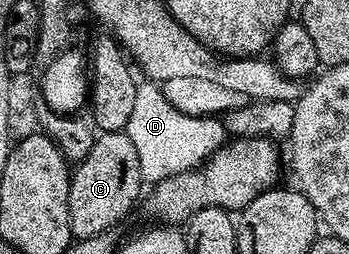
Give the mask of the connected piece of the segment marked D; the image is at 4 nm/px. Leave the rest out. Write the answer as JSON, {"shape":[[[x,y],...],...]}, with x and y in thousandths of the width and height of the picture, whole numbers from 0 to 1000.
{"shape":[[[430,315],[401,319],[393,335],[393,382],[358,524],[370,551],[381,551],[381,583],[393,583],[404,693],[421,724],[579,654],[607,606],[636,587],[656,543],[625,461],[533,453],[510,437],[467,374],[464,335]]]}

